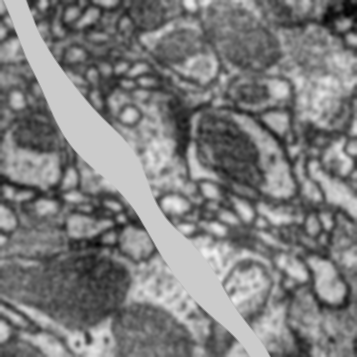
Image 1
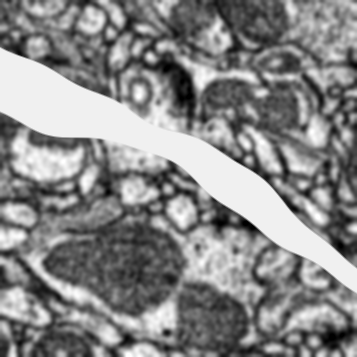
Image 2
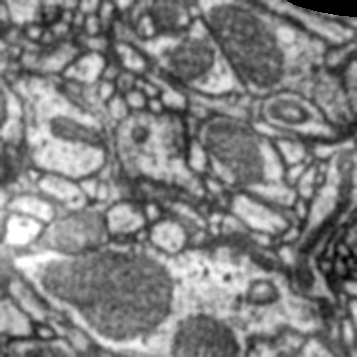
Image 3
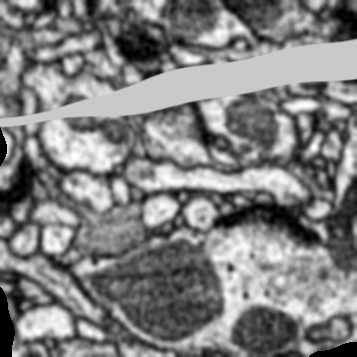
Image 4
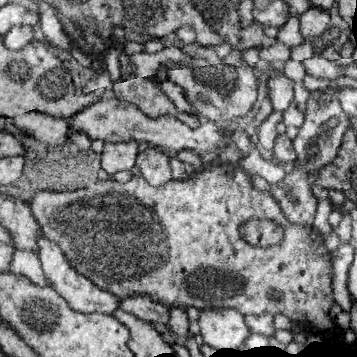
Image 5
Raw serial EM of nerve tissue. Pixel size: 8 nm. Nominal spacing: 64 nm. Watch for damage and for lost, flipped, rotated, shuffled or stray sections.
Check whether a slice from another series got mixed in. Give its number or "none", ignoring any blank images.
none

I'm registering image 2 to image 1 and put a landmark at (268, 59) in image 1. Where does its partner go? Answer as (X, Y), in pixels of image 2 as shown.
(281, 27)

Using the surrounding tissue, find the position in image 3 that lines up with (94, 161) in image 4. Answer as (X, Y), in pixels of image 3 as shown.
(70, 167)

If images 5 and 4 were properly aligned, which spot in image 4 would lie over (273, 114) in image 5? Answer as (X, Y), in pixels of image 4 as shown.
(309, 146)

